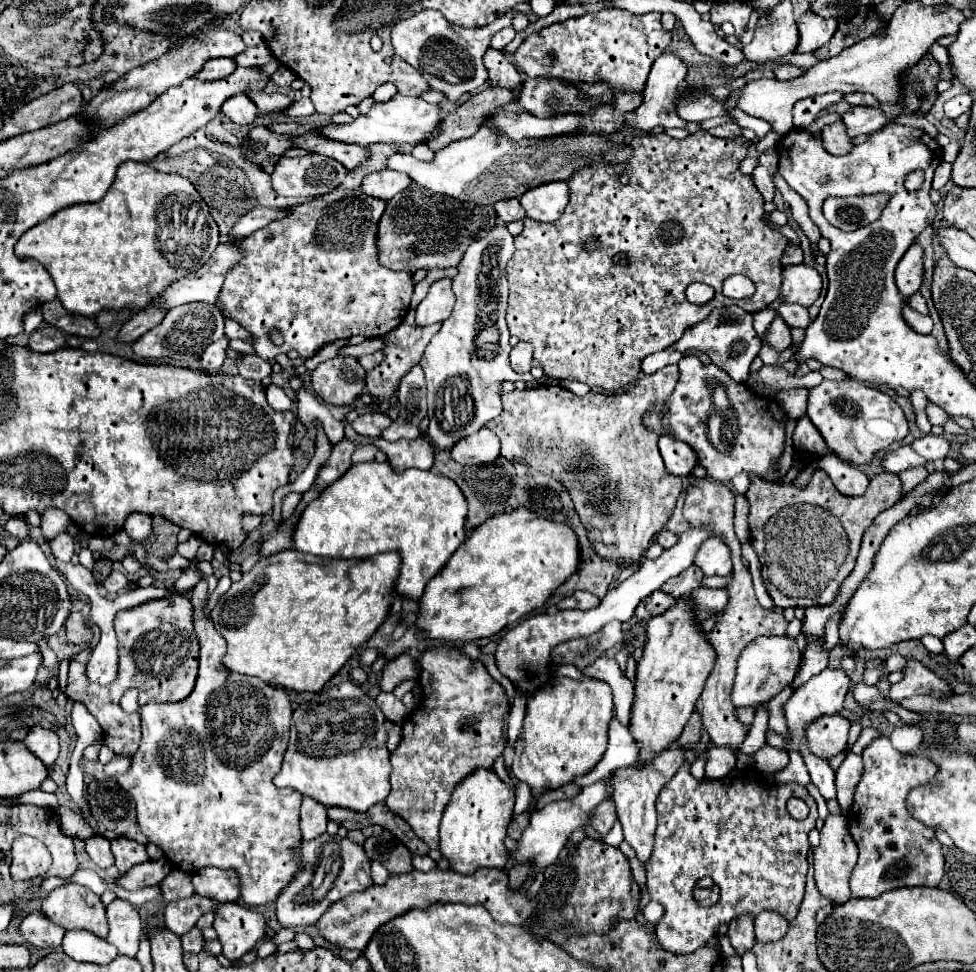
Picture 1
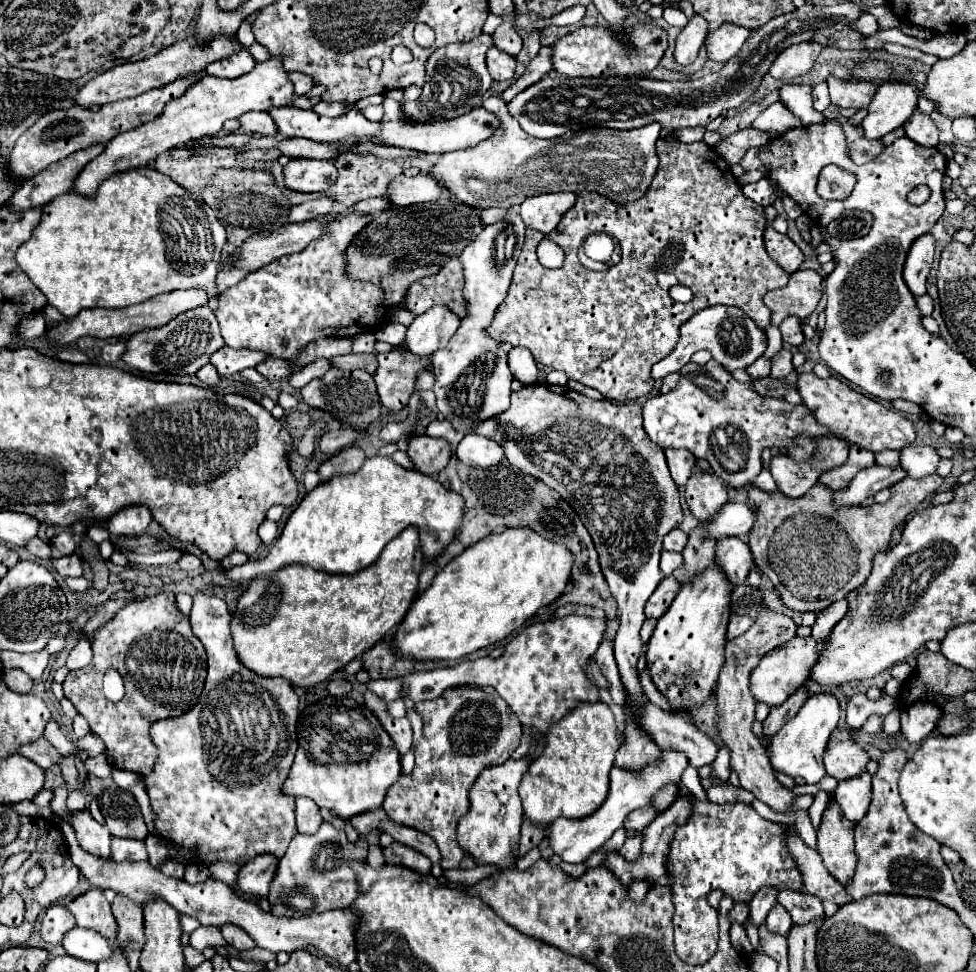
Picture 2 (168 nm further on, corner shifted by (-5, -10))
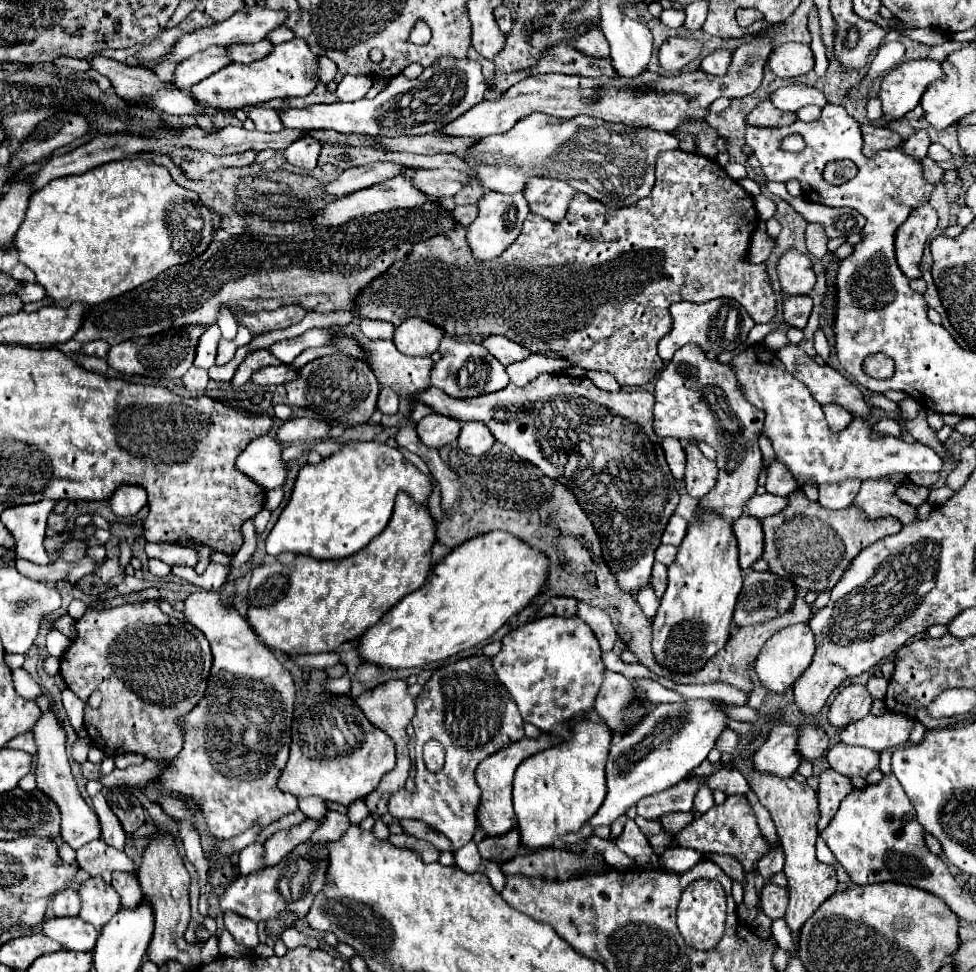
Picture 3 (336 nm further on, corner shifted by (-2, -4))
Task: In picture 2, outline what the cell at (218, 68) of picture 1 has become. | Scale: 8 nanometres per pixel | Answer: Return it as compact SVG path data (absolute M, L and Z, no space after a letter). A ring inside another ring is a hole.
M242 50L242 54L234 54L234 58L218 60L210 66L206 66L206 72L218 78L238 78L246 72L250 72L256 66L256 60L248 50Z

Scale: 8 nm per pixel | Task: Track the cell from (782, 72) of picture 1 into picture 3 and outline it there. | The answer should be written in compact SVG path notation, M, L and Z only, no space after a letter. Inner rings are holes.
M789 84L785 88L779 88L771 94L771 102L779 108L779 110L789 110L795 112L803 106L815 104L815 106L825 106L827 100L823 96L823 92L819 92L817 88L805 86L805 84Z

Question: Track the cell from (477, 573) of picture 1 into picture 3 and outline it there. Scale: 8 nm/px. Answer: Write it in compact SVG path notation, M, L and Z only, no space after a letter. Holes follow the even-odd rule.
M487 532L475 536L461 546L453 548L439 564L435 564L427 582L405 596L395 608L391 608L383 622L375 624L361 638L359 652L365 662L375 662L389 668L413 668L429 662L447 660L475 644L491 638L511 616L519 614L547 584L547 558L543 552L531 548L509 532Z

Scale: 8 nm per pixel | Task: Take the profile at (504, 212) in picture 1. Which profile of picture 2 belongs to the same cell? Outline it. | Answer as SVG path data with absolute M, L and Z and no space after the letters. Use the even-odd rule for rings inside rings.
M486 208L486 210L480 212L482 224L494 224L494 222L500 222L504 216L506 216L506 210L502 210L502 208Z

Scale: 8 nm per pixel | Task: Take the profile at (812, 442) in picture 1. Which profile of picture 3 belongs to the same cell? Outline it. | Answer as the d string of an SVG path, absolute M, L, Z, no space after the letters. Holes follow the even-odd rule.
M773 460L773 464L769 466L765 488L769 494L777 494L777 496L787 496L797 490L795 478L791 476L791 472L787 472L787 468L783 468L783 464L779 464L779 460Z

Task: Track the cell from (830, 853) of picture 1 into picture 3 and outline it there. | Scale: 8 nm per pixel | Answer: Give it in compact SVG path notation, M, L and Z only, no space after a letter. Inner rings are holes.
M825 770L819 776L819 790L817 790L817 798L819 798L819 824L817 830L823 832L823 828L831 822L831 816L835 816L835 812L839 810L841 800L853 790L851 782L847 776L841 776L835 770Z

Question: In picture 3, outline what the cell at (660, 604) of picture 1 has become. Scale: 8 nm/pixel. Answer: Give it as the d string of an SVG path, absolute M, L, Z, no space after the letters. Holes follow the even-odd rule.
M655 562L653 576L651 576L651 586L653 586L657 598L661 598L665 594L665 588L667 588L667 566Z

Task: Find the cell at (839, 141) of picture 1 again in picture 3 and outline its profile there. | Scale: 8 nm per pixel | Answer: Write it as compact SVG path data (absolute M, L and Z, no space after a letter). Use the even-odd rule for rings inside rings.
M863 124L861 134L863 134L863 154L865 156L873 156L879 150L893 148L893 146L901 144L901 136L895 134L893 130L889 130L887 126Z

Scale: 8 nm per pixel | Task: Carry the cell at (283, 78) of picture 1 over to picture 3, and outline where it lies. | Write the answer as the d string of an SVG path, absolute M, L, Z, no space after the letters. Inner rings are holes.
M319 58L319 82L329 84L337 74L337 66L329 58Z

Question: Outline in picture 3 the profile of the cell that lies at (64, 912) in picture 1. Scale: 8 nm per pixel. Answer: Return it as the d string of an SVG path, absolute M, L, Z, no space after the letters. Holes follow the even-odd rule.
M101 876L85 880L79 888L79 898L79 918L93 924L97 930L101 930L107 924L107 920L111 920L111 916L115 916L115 912L119 912L121 908L119 894L115 894L111 884L105 884Z

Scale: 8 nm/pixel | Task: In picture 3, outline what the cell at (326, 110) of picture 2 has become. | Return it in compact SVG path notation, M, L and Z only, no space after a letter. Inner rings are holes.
M345 76L339 86L337 86L337 100L339 102L353 102L353 100L361 100L369 88L373 86L373 78L371 76Z

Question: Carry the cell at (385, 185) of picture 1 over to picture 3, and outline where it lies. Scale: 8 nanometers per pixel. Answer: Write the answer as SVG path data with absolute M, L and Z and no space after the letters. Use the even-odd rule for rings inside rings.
M451 168L417 170L411 182L415 184L415 188L419 188L419 192L425 192L425 196L443 198L457 194L469 182L469 176Z

